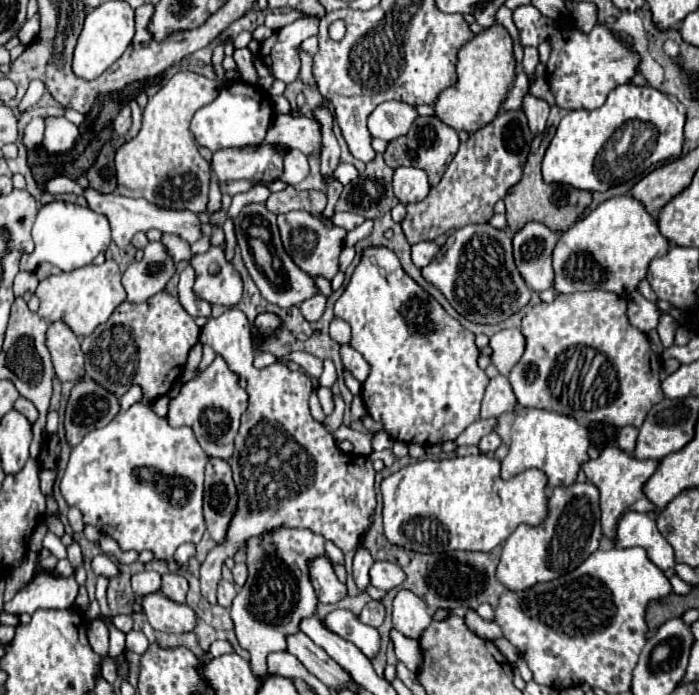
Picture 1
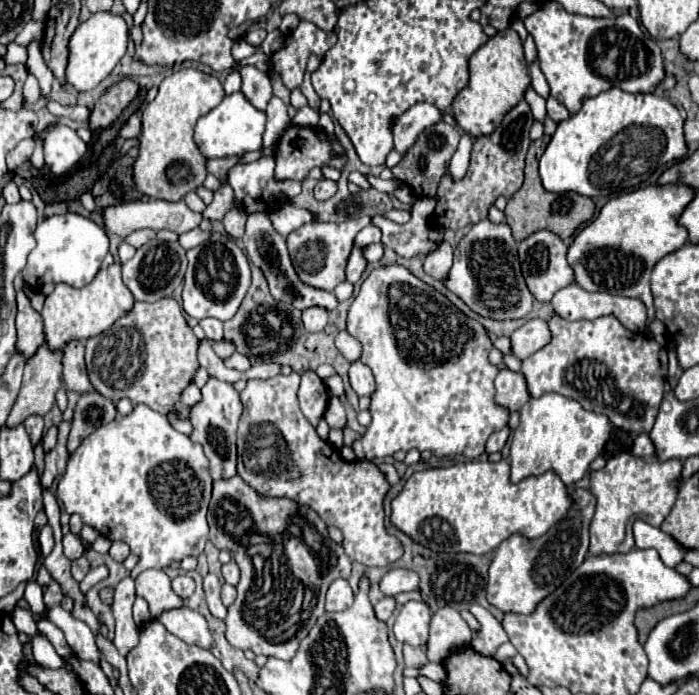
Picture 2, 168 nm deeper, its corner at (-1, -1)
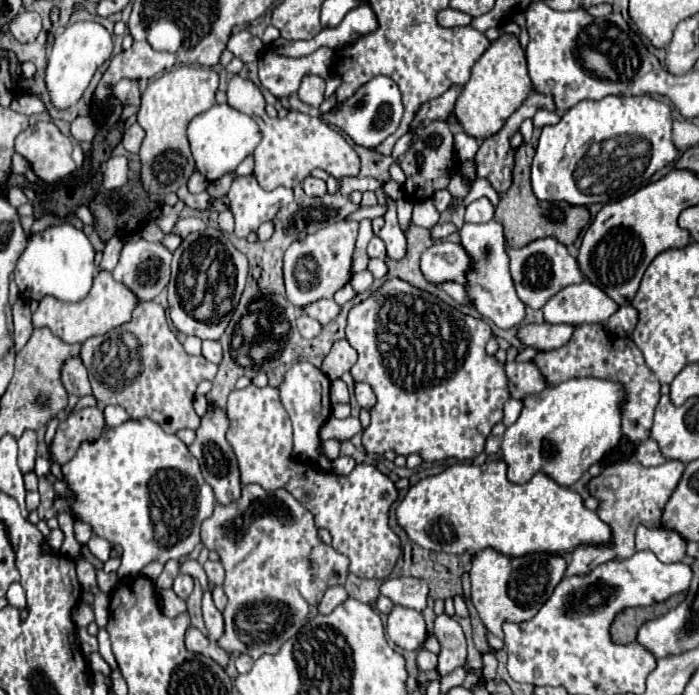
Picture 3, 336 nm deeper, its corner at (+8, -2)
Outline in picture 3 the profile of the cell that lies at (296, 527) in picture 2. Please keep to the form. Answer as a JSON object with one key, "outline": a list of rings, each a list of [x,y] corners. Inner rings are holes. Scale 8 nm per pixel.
{"outline":[[[248,484],[242,488],[240,500],[236,500],[234,504],[216,504],[214,514],[202,524],[202,544],[220,554],[220,562],[226,570],[226,630],[218,640],[218,646],[230,654],[248,654],[254,660],[262,654],[278,652],[278,648],[290,636],[294,636],[306,622],[310,622],[318,614],[318,602],[322,600],[326,588],[344,586],[348,576],[348,558],[338,554],[332,546],[324,544],[318,538],[312,514],[284,488],[268,492],[258,484]]]}

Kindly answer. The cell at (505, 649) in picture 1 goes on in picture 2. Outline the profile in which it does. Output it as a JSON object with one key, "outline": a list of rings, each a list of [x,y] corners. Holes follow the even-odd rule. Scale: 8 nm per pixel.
{"outline":[[[471,605],[469,611],[471,611],[471,613],[477,617],[477,621],[481,623],[481,631],[477,633],[475,639],[471,639],[471,645],[473,645],[481,655],[493,657],[495,651],[497,651],[497,647],[509,641],[507,633],[503,631],[501,623],[499,623],[485,607],[481,607],[481,605]]]}

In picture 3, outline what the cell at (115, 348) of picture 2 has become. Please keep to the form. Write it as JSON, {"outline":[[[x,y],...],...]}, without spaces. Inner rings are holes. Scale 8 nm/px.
{"outline":[[[140,302],[132,312],[132,320],[122,324],[122,328],[86,340],[80,358],[86,364],[92,394],[98,402],[106,406],[118,404],[134,420],[150,418],[168,434],[176,434],[182,428],[196,430],[200,426],[200,416],[192,406],[194,392],[202,380],[214,380],[218,372],[218,366],[210,364],[204,356],[184,352],[178,336],[168,328],[164,308],[154,302]]]}

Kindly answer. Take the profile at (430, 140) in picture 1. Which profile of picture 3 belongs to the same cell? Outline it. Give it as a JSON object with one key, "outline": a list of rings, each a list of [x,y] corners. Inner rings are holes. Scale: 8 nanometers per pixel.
{"outline":[[[434,120],[428,126],[424,126],[418,134],[418,138],[412,142],[412,146],[408,148],[408,152],[404,154],[402,162],[400,162],[404,174],[406,174],[406,184],[404,184],[404,192],[408,192],[410,202],[416,200],[426,200],[432,198],[432,194],[436,190],[448,188],[450,182],[450,170],[456,168],[456,156],[454,156],[454,140],[452,140],[452,132],[448,128],[448,122],[444,120]]]}

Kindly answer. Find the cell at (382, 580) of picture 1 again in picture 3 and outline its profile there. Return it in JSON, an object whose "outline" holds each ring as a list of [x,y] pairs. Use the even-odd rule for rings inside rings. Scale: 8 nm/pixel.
{"outline":[[[388,578],[382,582],[380,592],[388,596],[396,606],[422,612],[428,600],[428,584],[420,578]]]}

